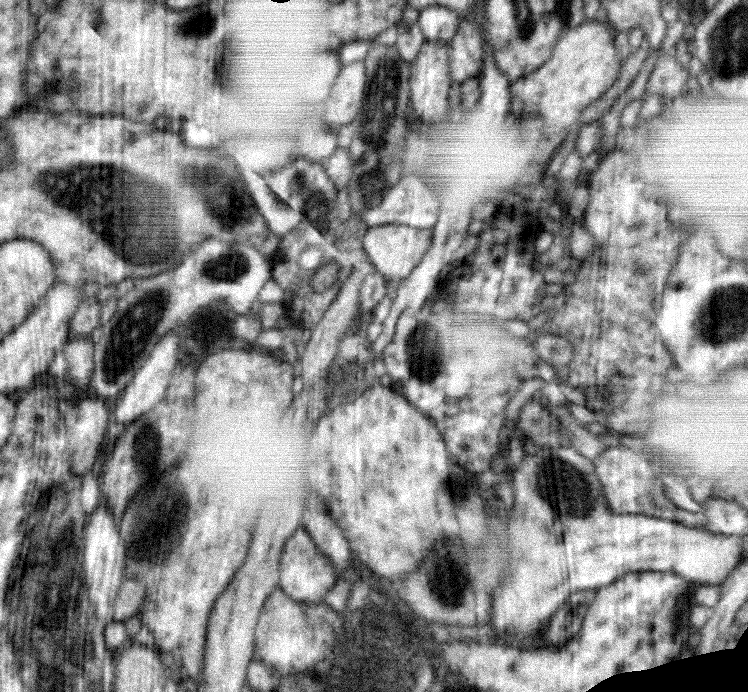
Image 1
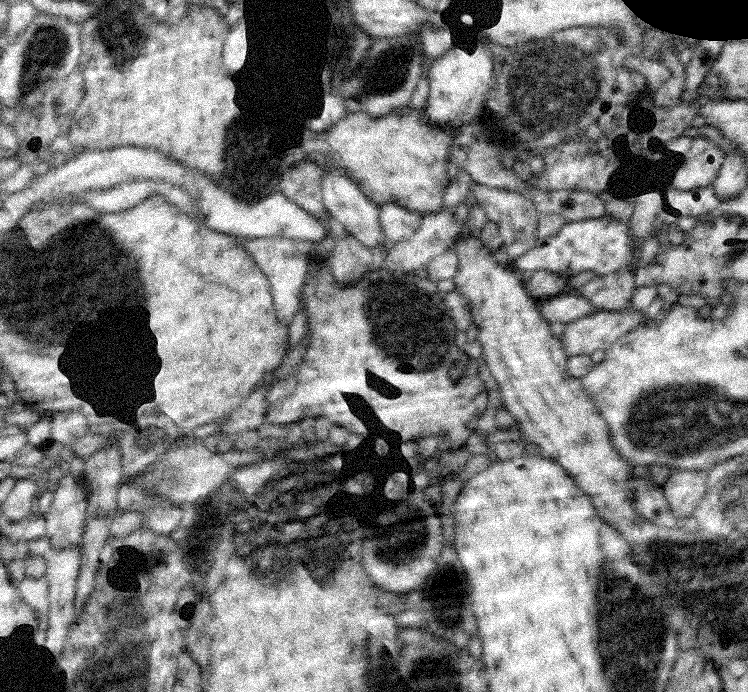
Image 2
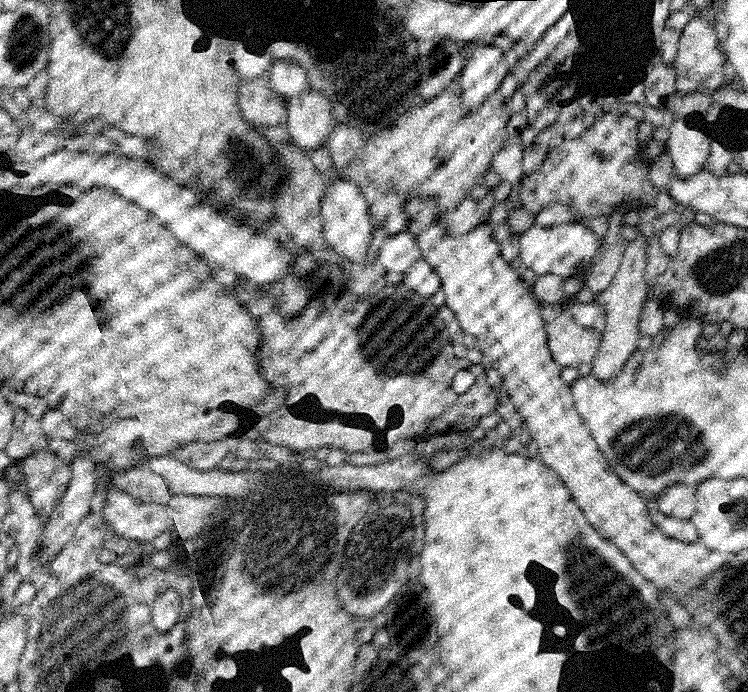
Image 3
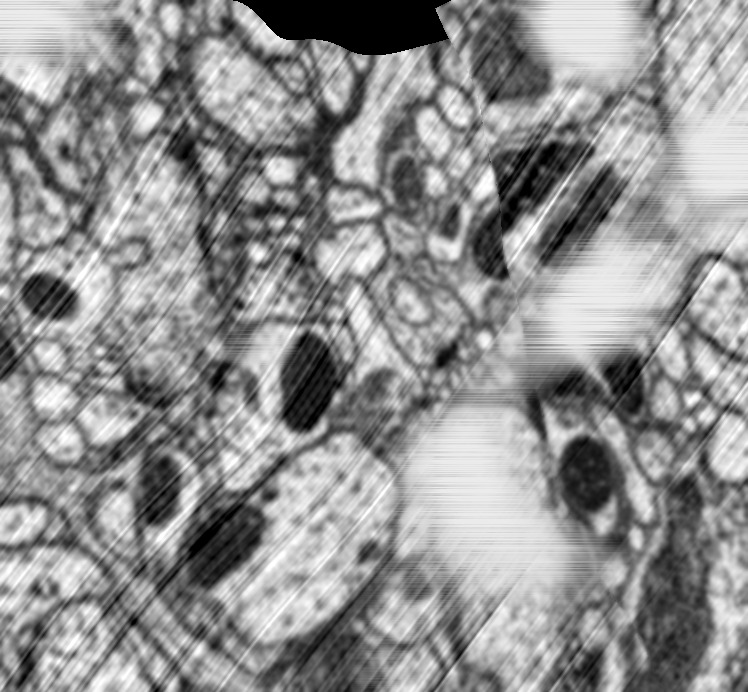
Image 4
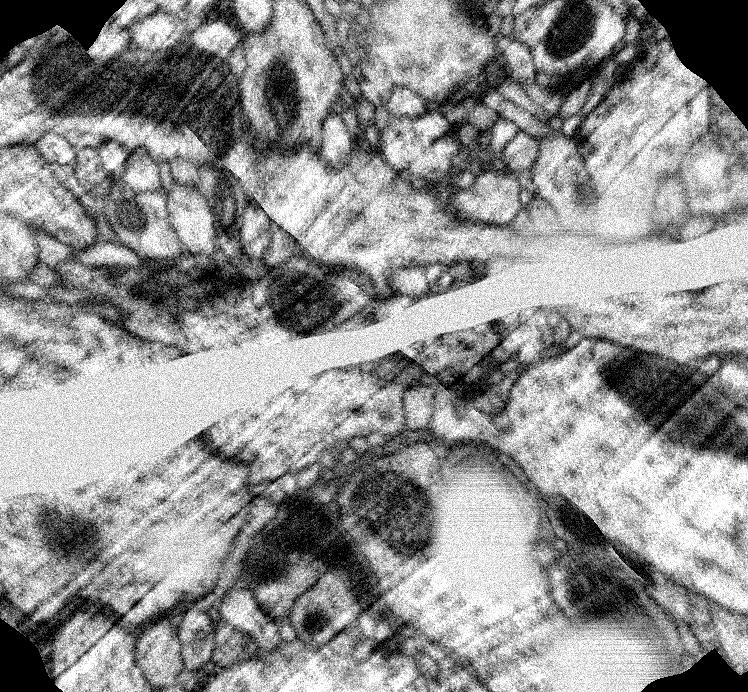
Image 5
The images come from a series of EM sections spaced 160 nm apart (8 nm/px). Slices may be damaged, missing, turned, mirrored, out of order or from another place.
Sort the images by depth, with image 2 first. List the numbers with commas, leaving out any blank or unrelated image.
2, 3, 5, 4, 1

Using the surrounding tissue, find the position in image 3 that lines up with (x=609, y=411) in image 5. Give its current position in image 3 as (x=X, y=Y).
(x=527, y=534)

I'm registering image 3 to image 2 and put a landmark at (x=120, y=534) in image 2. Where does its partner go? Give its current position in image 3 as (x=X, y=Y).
(x=103, y=533)

